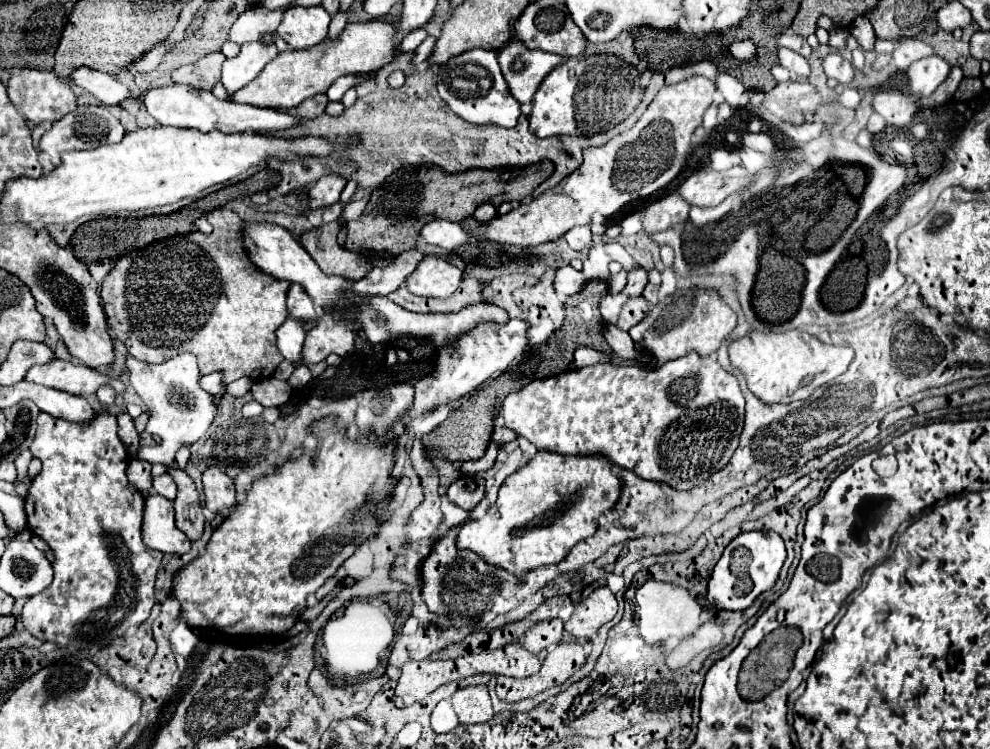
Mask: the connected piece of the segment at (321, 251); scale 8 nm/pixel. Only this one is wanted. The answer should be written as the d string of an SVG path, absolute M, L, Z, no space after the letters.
M339 222L323 224L321 228L303 232L299 242L325 274L341 274L349 280L359 280L373 268L373 264L363 254L349 252L337 244L335 232L339 232L339 228Z

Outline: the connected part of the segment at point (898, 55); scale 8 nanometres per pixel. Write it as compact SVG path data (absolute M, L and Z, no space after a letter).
M901 38L893 52L893 62L897 64L899 70L907 70L909 64L913 64L915 60L921 60L925 56L931 56L931 54L933 54L933 50L927 42L915 40L915 38Z

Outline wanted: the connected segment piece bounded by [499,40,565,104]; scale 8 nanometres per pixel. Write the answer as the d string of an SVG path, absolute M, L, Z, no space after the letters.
M511 40L499 50L499 64L509 84L511 94L521 104L531 104L533 94L545 80L545 76L565 58L559 54L547 54L543 50L527 50L523 42Z

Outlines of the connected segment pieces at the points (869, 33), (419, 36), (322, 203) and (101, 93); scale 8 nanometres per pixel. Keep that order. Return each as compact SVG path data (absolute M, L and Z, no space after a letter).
M859 16L859 18L851 24L851 34L853 34L855 40L863 46L863 50L873 50L875 34L873 34L873 26L871 26L871 22L869 22L867 16Z
M423 26L423 28L419 28L419 30L413 30L413 32L409 32L409 34L401 40L399 50L401 50L401 52L415 50L415 48L425 40L425 38L427 38L427 30L425 30L425 26Z
M329 174L329 176L323 176L315 188L309 190L309 206L311 210L315 208L327 208L335 202L339 202L339 196L341 196L341 190L345 188L347 180L339 174Z
M89 68L73 70L69 82L73 86L85 90L85 92L91 92L95 98L99 98L99 102L103 102L107 106L117 106L125 98L131 96L129 88L125 88L113 76L103 74L103 72L97 72L97 70L89 70Z

